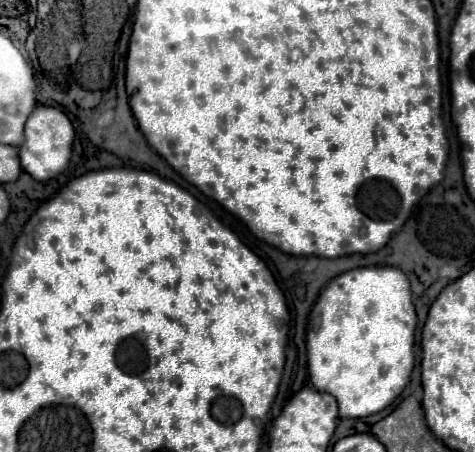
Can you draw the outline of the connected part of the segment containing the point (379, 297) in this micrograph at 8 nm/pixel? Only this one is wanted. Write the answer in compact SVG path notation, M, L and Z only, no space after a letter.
M358 267L352 271L346 271L342 275L338 275L336 279L332 279L326 289L322 291L322 295L316 301L316 315L310 317L310 327L308 327L308 335L306 335L306 345L308 345L308 373L310 373L310 383L314 389L318 391L326 391L330 395L336 397L338 407L340 407L340 417L366 417L370 413L378 413L382 409L386 409L400 393L402 389L408 385L412 369L414 369L414 331L416 331L416 311L412 305L412 293L410 293L410 281L406 279L406 275L396 269L396 267Z

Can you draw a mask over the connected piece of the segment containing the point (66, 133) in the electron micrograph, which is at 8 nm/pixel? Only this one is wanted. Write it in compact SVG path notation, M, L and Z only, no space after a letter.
M38 105L28 117L28 123L24 129L24 143L20 145L20 161L24 171L30 173L36 181L54 179L70 163L72 141L74 141L74 127L70 119L60 109Z

